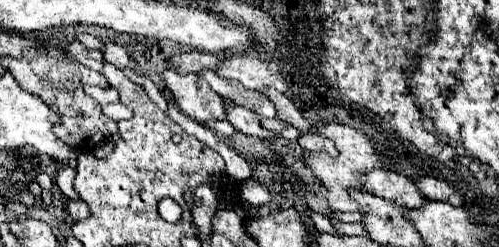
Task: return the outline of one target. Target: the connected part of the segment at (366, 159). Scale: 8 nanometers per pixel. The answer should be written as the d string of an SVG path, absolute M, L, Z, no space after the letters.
M328 123L324 127L318 127L316 129L318 135L330 139L336 143L336 149L338 149L338 157L332 157L332 155L324 155L324 153L304 153L304 163L306 167L312 171L312 175L326 187L326 201L328 205L334 209L334 211L358 211L358 203L354 199L350 199L348 195L348 189L354 187L354 189L360 189L362 183L360 183L360 175L364 175L366 171L374 169L374 167L384 167L382 161L380 161L380 155L376 153L374 145L366 139L364 133L348 127L348 125L338 125L338 123Z

